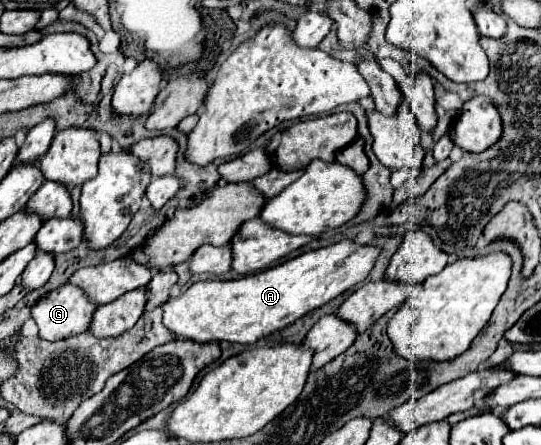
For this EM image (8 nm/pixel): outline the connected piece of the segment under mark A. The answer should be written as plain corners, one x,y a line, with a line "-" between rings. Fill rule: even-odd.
342,240
238,280
200,280
178,298
168,298
162,304
162,324
176,338
200,344
222,340
254,344
362,282
374,266
376,254
378,250
374,246

